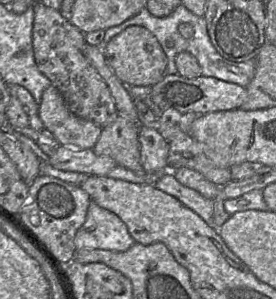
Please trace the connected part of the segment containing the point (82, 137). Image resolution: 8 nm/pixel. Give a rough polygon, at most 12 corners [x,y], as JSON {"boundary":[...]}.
{"boundary":[[52,84],[38,115],[57,143],[93,149],[102,131],[75,116]]}

